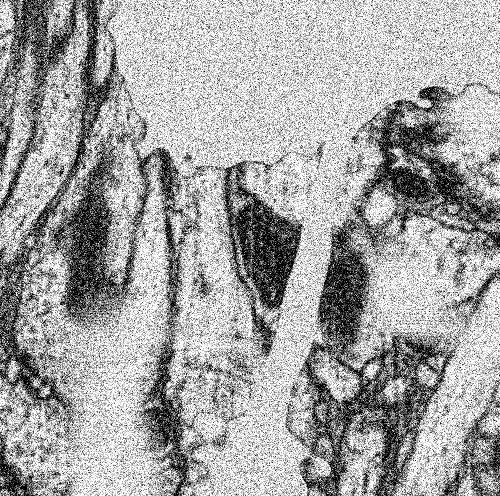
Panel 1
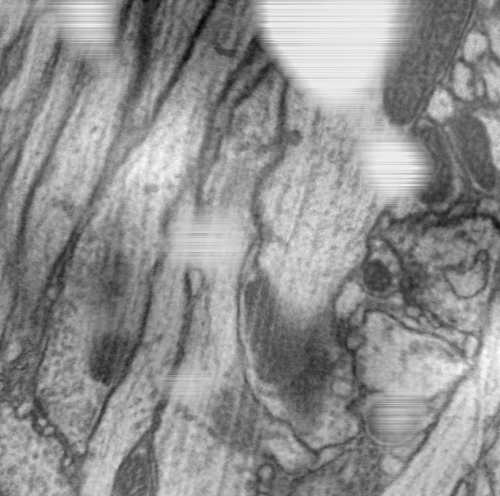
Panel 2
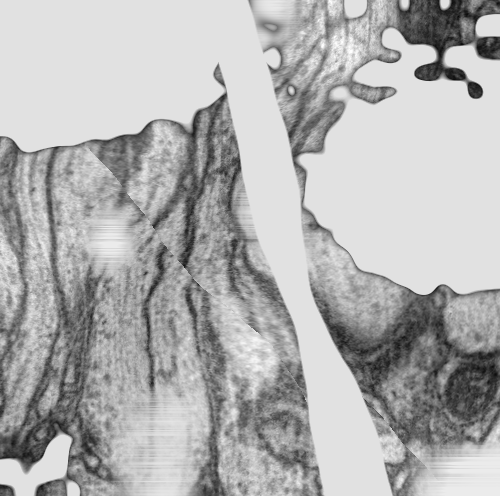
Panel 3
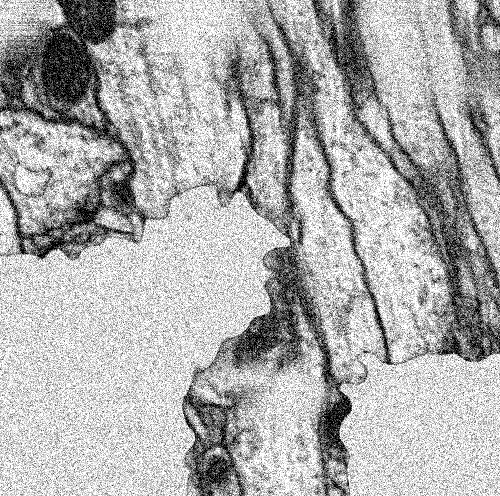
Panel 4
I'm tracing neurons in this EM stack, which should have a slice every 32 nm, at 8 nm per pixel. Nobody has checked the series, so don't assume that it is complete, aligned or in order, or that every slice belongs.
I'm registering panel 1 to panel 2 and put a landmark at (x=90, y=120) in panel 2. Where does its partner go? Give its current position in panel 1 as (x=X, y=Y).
(x=63, y=88)

